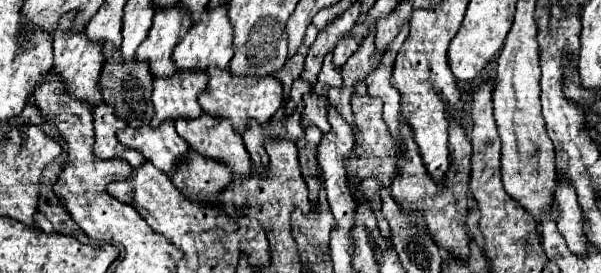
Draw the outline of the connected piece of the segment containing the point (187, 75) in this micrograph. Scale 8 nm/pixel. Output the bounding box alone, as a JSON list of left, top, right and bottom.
[150,71,208,129]

